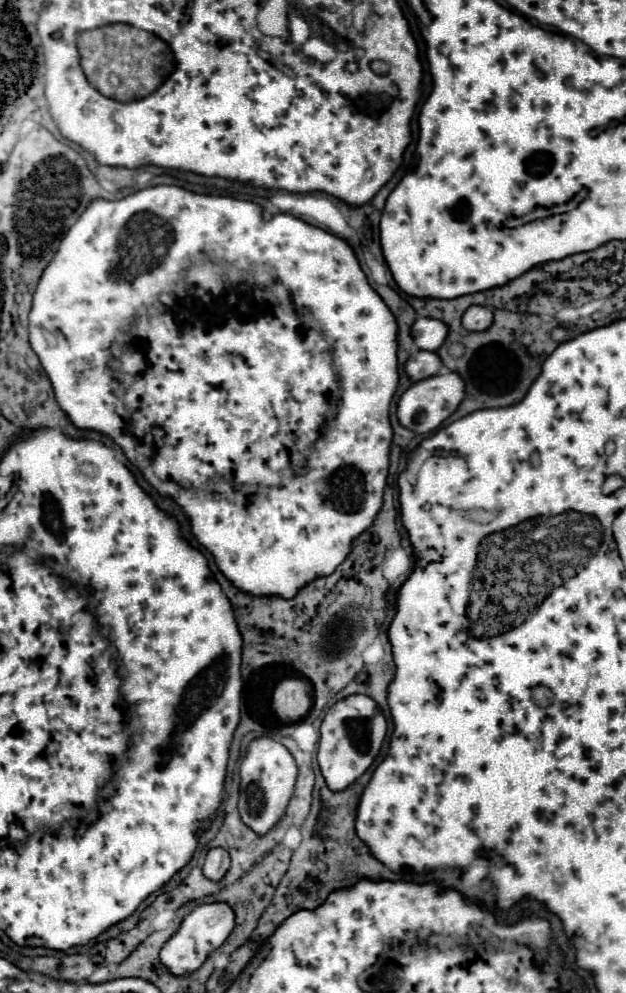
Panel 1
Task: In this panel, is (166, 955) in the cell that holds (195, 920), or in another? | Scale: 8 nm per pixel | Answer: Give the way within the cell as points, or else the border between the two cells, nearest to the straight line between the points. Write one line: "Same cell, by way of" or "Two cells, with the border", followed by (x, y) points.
Same cell, by way of (184, 938)

